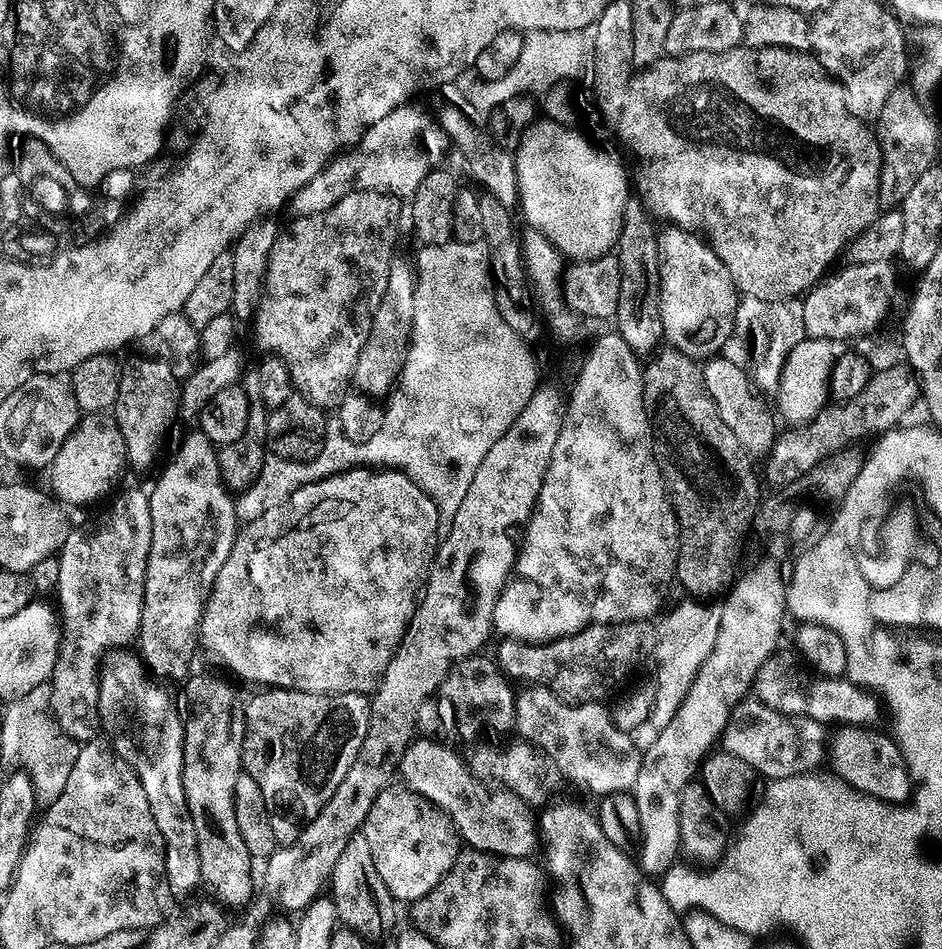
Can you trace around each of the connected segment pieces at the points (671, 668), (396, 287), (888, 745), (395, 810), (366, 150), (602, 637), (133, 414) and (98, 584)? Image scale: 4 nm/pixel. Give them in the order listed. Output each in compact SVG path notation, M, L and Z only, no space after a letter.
M684 598L677 608L672 608L668 613L663 613L664 621L661 622L660 628L658 624L658 639L654 644L654 652L656 648L656 684L654 683L654 699L652 701L652 714L650 717L651 727L659 730L667 726L674 718L679 706L684 701L684 697L688 695L688 688L692 685L692 680L696 677L696 672L702 666L702 662L710 654L710 650L714 646L714 638L718 634L718 626L720 625L720 611L712 602L701 602L696 598Z
M393 259L386 282L386 294L374 310L370 338L366 338L366 346L362 346L362 354L358 356L352 375L352 384L368 397L387 397L397 387L400 372L404 369L404 359L410 354L408 339L412 336L412 322L416 318L416 292L413 261Z
M844 726L832 740L832 764L836 767L835 775L839 779L868 792L891 804L905 803L914 791L912 776L908 772L908 763L900 753L900 745L891 735L883 736L880 732L868 732L864 726Z
M391 786L385 787L373 802L368 816L364 820L362 835L370 842L370 850L374 854L374 866L378 866L378 874L382 882L386 882L388 895L396 902L411 902L430 894L434 886L456 864L456 858L462 851L461 841L451 820L433 806L424 797L411 790L399 792Z
M401 106L386 114L364 130L359 142L333 157L310 182L298 189L290 199L296 216L313 216L330 210L343 196L356 190L378 192L394 190L400 198L410 198L418 190L418 182L430 170L430 161L418 143L418 121L411 107Z
M631 620L628 624L591 624L578 634L551 640L548 644L528 644L524 640L504 638L496 648L496 660L500 663L499 671L505 677L508 675L516 680L525 680L523 683L528 686L551 686L554 692L568 702L600 702L605 699L603 696L607 694L608 688L622 683L635 670L636 664L643 662L644 651L647 648L649 651L654 640L654 628L650 625L648 620Z
M151 359L140 360L123 369L120 393L114 405L115 417L127 443L127 459L132 462L152 460L159 454L160 443L178 412L177 369L167 360Z
M140 488L122 493L85 528L73 527L60 547L58 597L65 604L66 631L60 638L60 653L56 656L50 683L55 719L73 741L91 741L88 739L92 736L92 727L96 722L98 724L98 705L102 695L100 659L111 648L127 649L128 643L139 635L151 549L150 502L148 492Z

